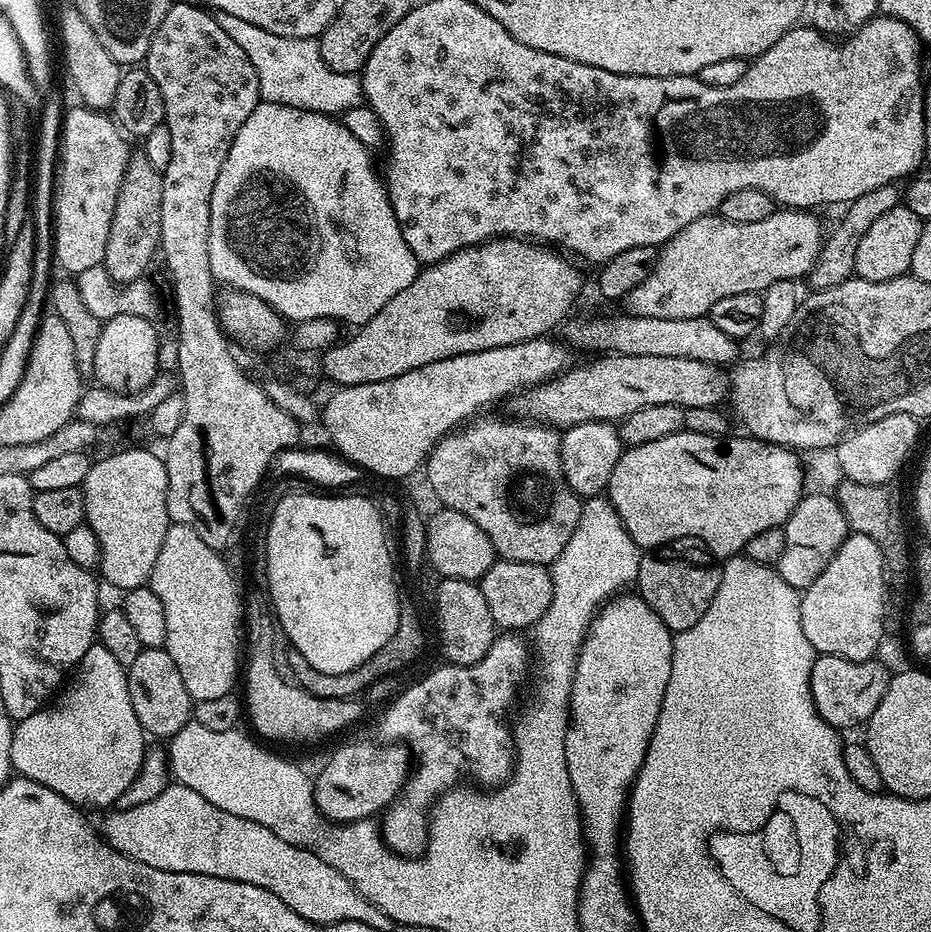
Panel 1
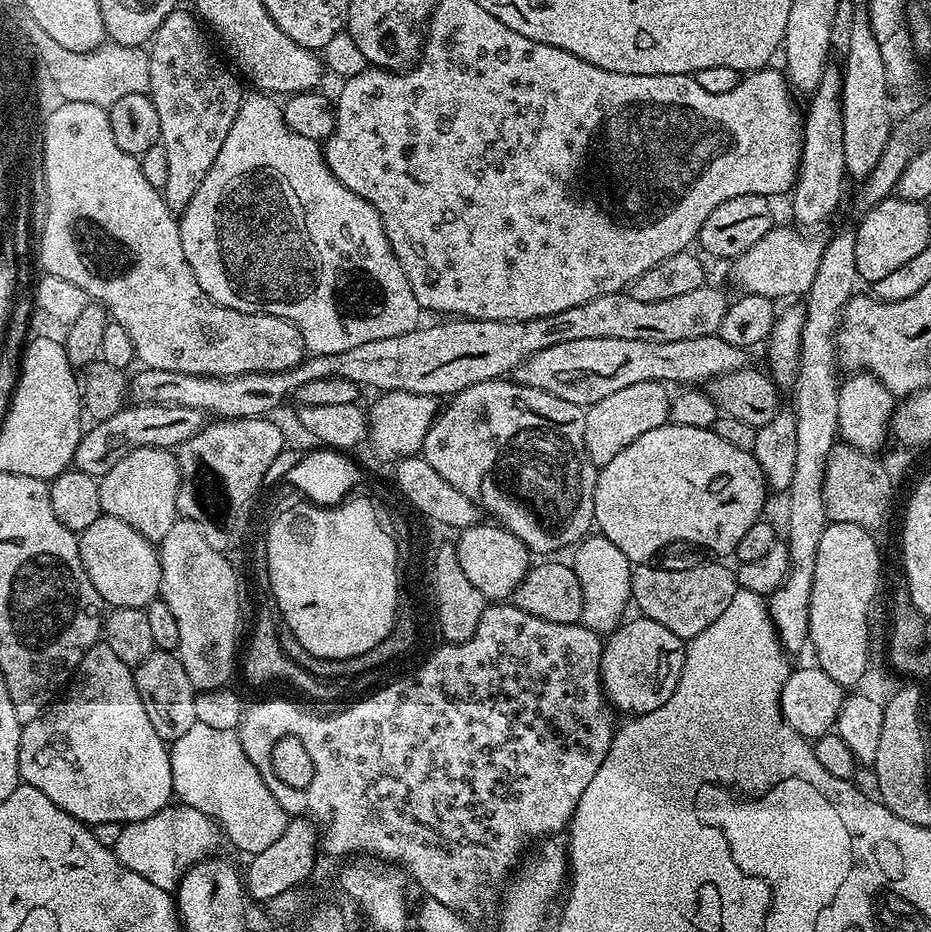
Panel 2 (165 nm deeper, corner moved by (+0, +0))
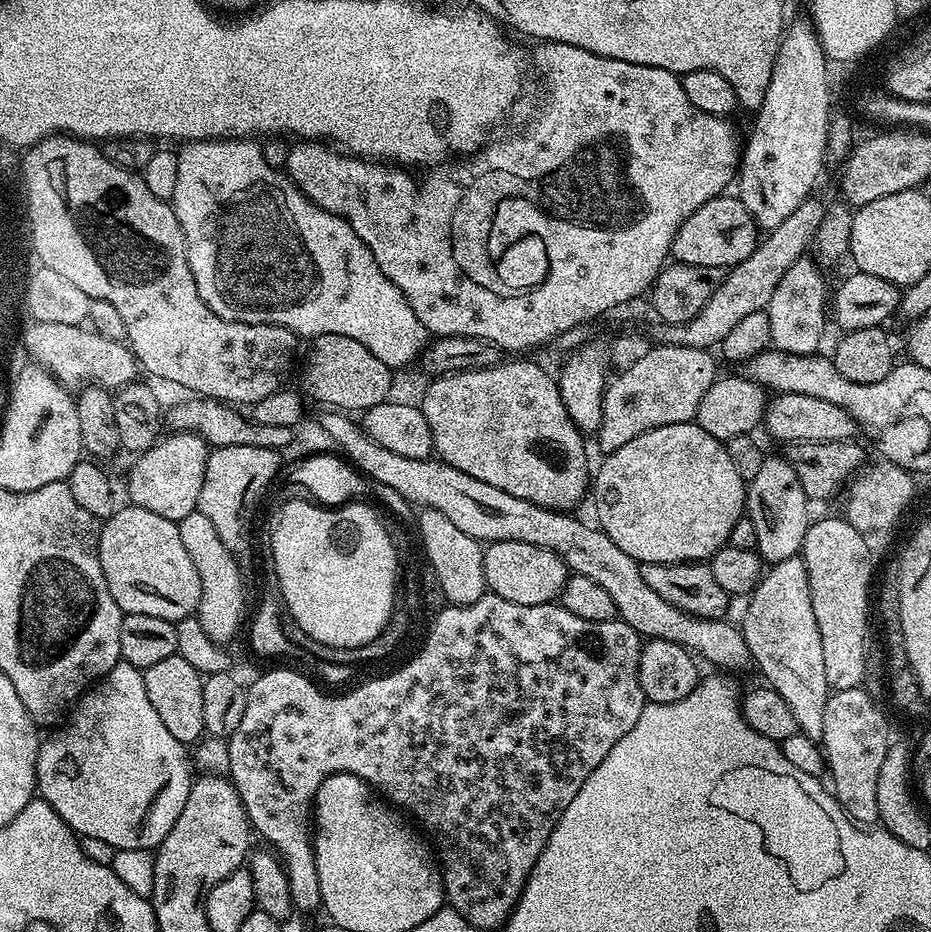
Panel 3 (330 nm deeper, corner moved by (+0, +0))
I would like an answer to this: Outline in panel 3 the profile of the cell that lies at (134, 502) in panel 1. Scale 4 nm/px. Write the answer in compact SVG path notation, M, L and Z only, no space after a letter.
M176 430L171 434L173 436L157 439L151 448L135 457L136 465L128 472L128 496L135 507L178 522L186 518L186 514L197 511L210 445L199 432Z

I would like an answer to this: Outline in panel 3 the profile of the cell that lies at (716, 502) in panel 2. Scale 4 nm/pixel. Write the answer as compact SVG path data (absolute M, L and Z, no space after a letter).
M695 422L691 424L671 424L670 426L658 426L631 442L626 446L618 446L618 450L607 453L603 457L600 469L594 472L594 492L596 488L596 520L595 523L618 546L618 550L626 550L630 558L640 564L683 564L685 562L707 562L719 548L727 545L730 538L730 530L734 530L734 522L738 522L740 516L746 512L746 482L734 470L734 462L730 462L725 441L706 434Z

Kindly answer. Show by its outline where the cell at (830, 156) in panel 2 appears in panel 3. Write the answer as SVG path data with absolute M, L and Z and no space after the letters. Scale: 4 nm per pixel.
M803 256L782 276L766 309L770 318L771 345L777 351L806 356L815 355L821 349L824 328L828 326L828 289L822 275L820 266L811 257Z

